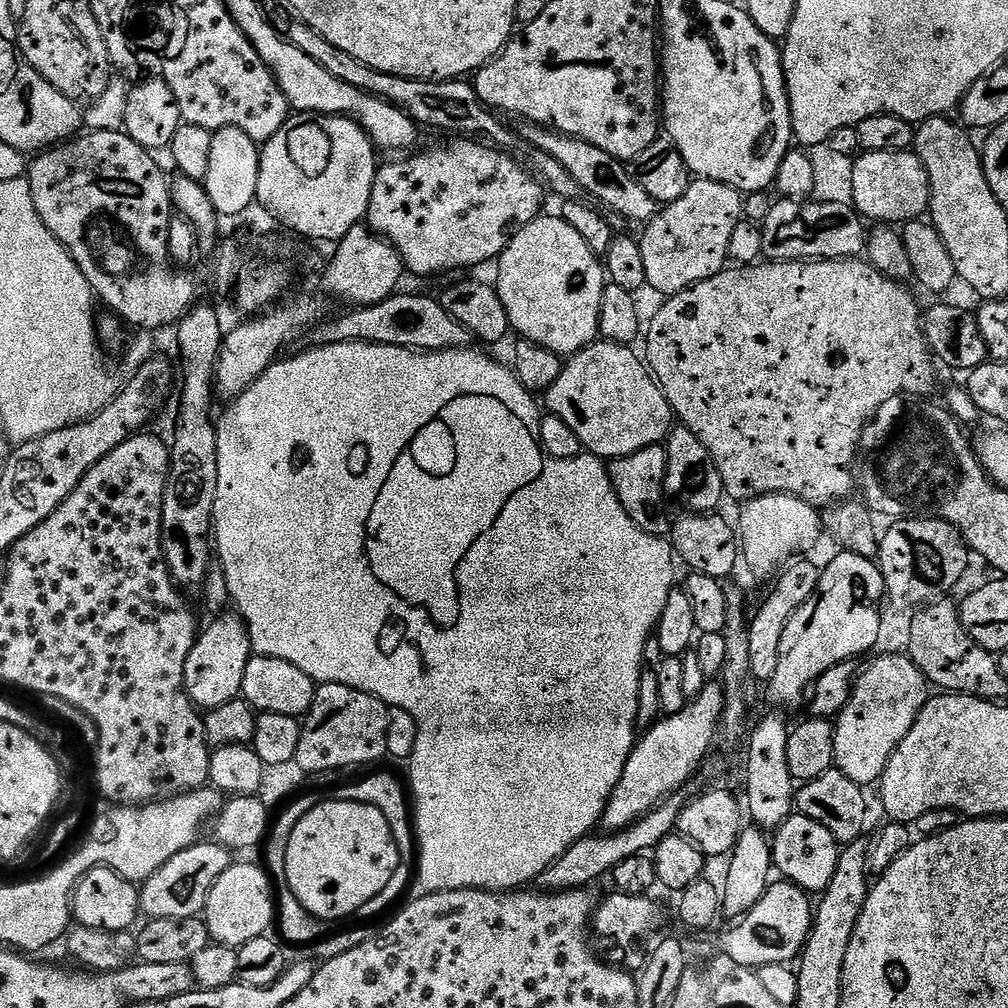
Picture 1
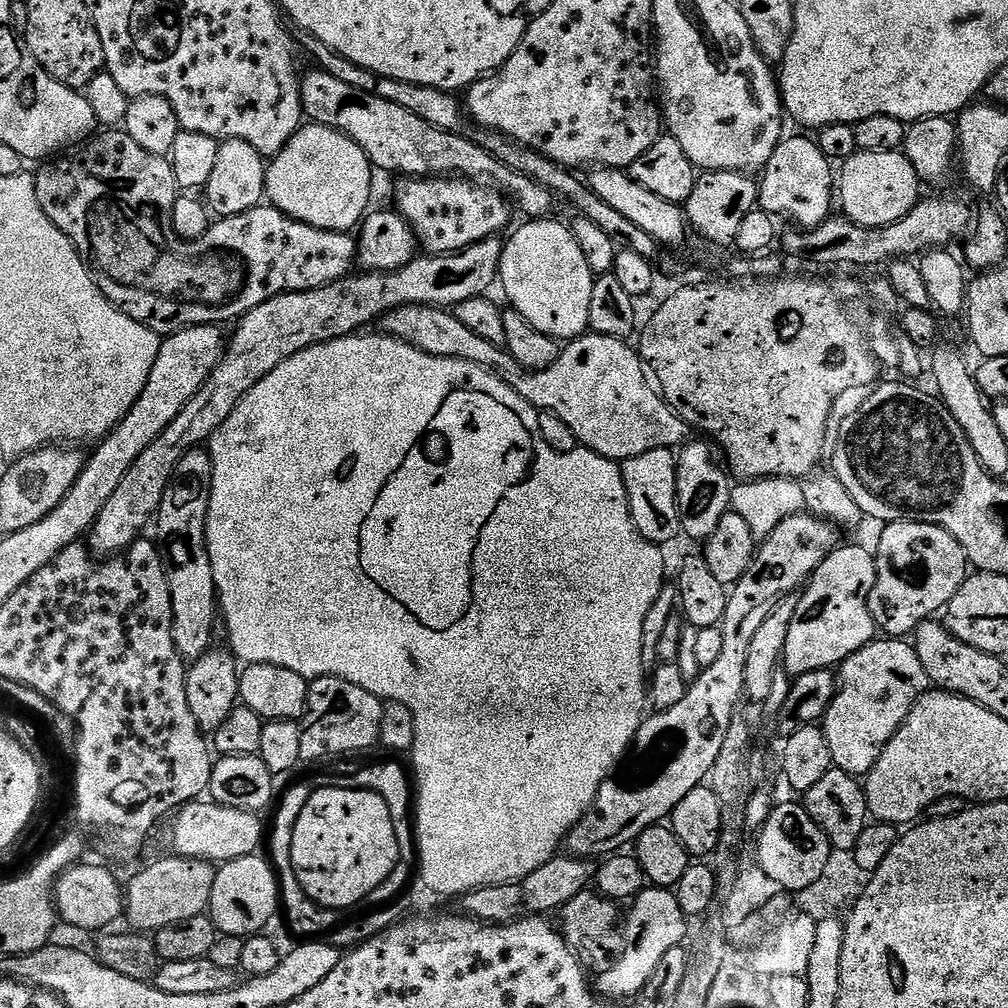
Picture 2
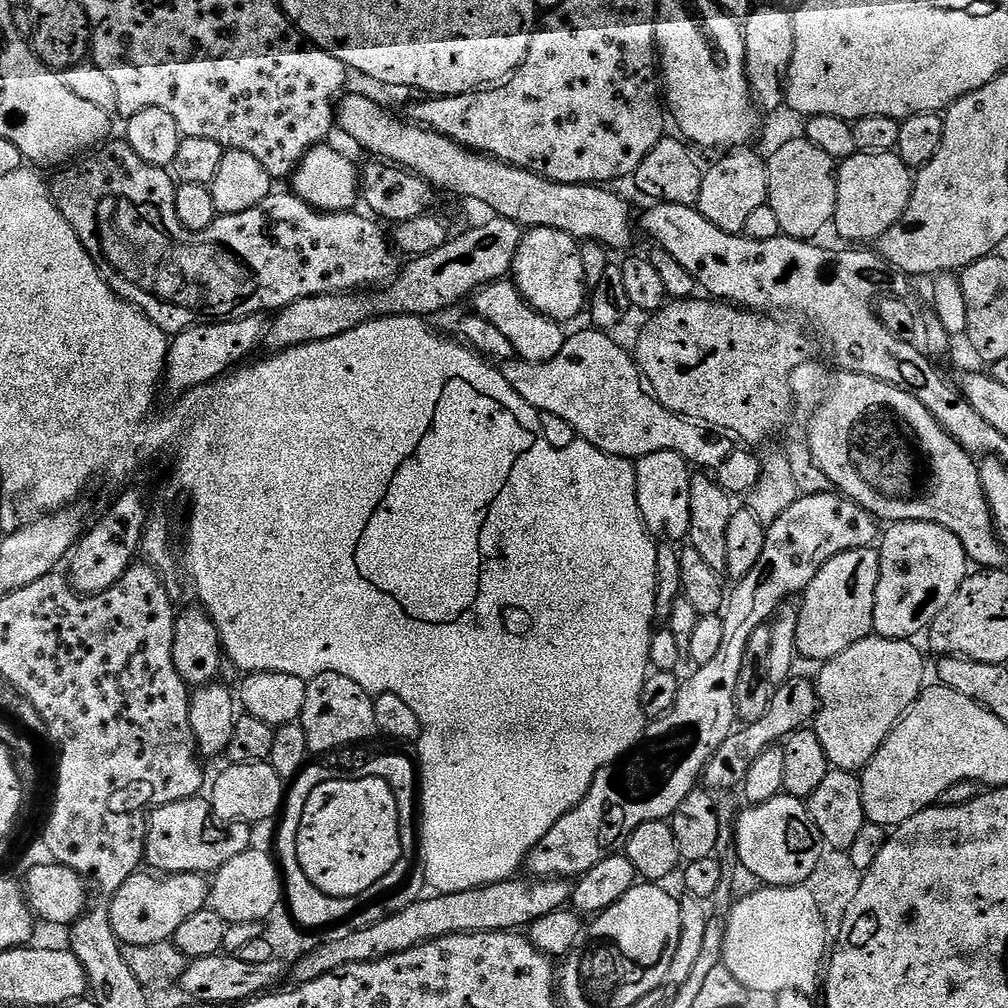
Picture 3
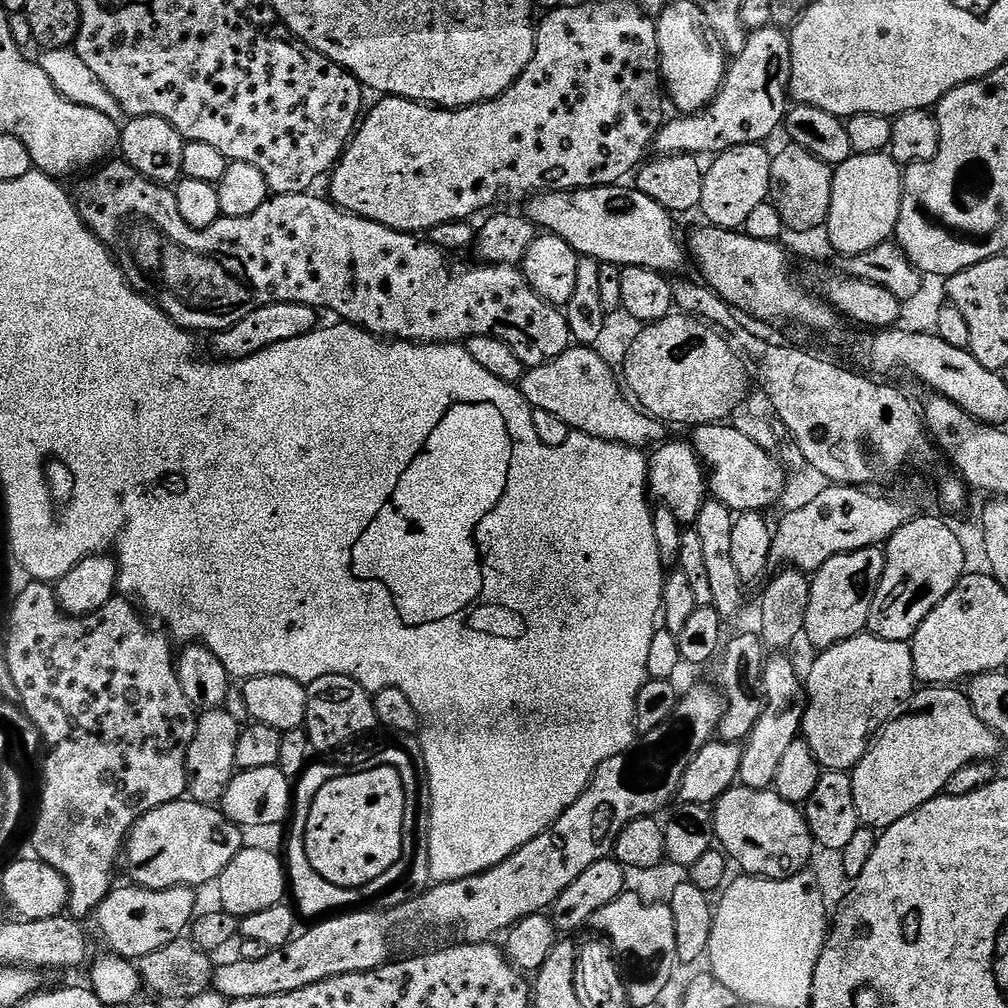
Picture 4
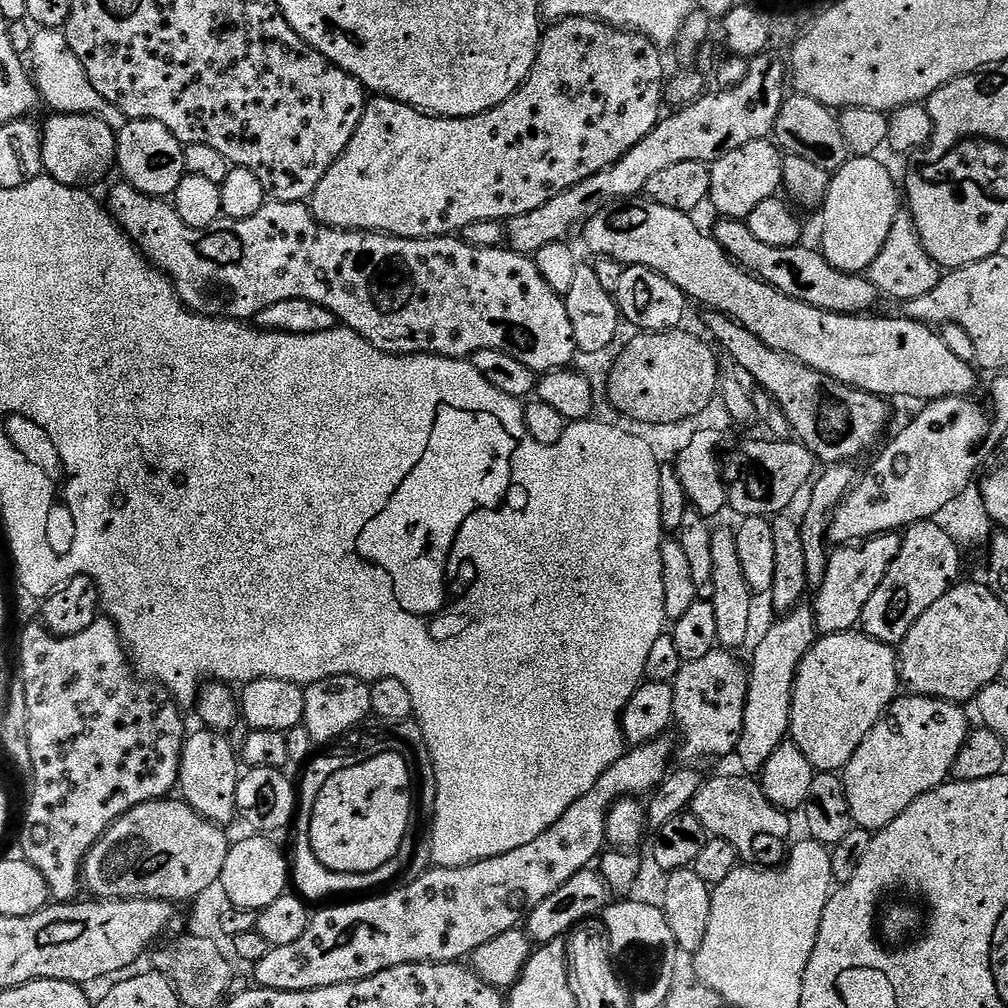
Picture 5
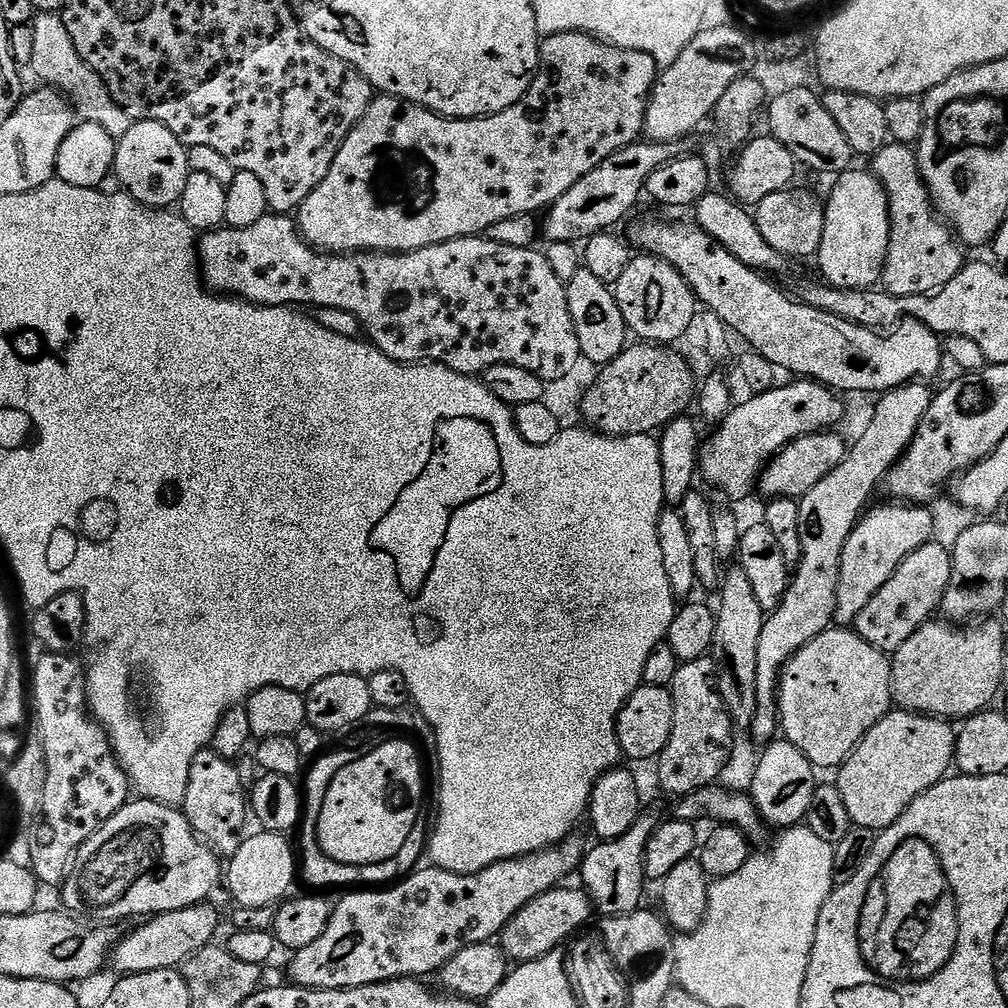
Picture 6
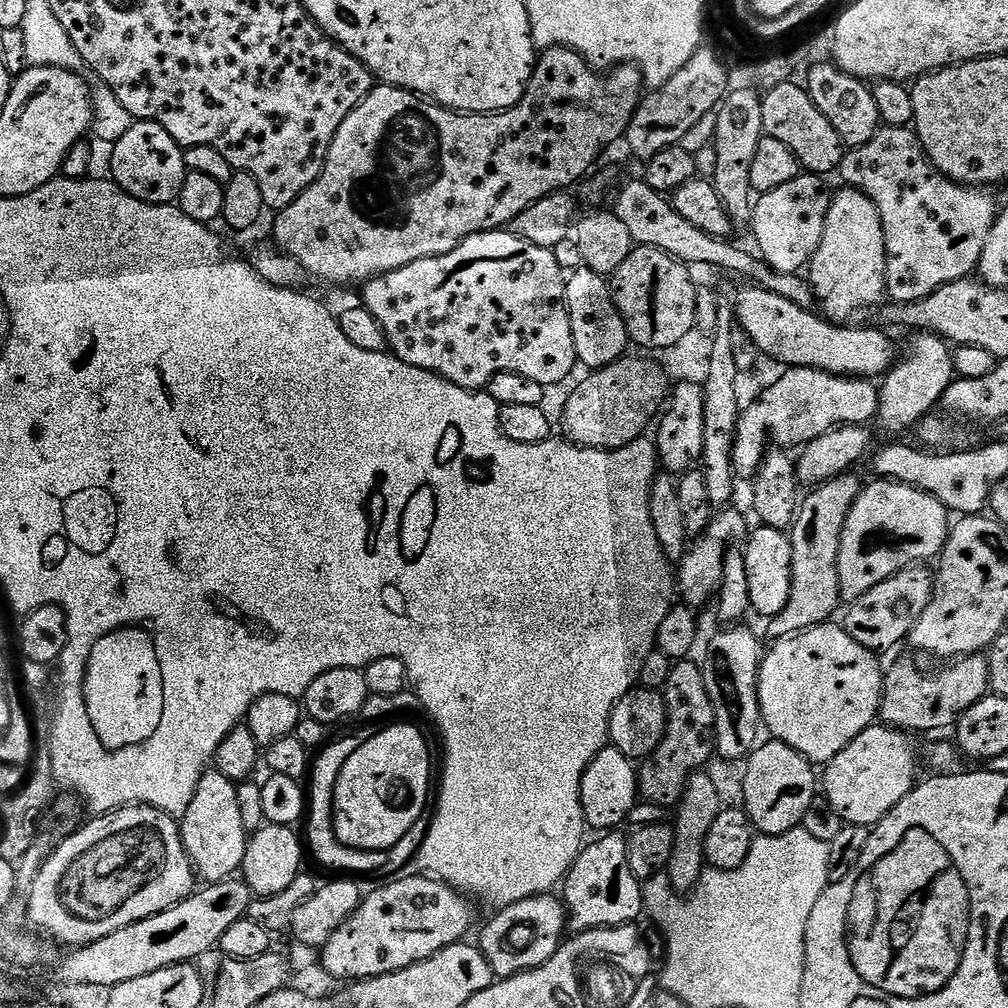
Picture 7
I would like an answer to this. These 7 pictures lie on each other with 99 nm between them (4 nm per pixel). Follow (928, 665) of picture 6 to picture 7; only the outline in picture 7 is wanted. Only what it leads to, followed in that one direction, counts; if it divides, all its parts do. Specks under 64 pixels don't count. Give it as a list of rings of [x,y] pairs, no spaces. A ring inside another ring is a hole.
[[[973,654],[957,659],[947,666],[940,666],[937,672],[923,672],[912,660],[896,660],[889,668],[887,665],[884,672],[884,693],[880,699],[879,719],[889,728],[898,728],[909,734],[936,732],[939,728],[951,729],[960,721],[960,716],[966,714],[966,710],[970,710],[970,706],[974,706],[974,702],[989,695],[989,692],[990,670],[987,655]]]

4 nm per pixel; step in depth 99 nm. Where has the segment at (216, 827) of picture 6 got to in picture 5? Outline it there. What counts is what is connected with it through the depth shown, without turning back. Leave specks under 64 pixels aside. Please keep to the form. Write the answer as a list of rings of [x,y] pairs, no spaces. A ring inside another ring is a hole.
[[[199,730],[184,741],[182,758],[180,759],[180,779],[178,792],[185,804],[189,804],[202,818],[212,824],[228,826],[237,819],[236,799],[238,798],[238,782],[242,775],[238,763],[238,752],[221,733],[211,730]]]

